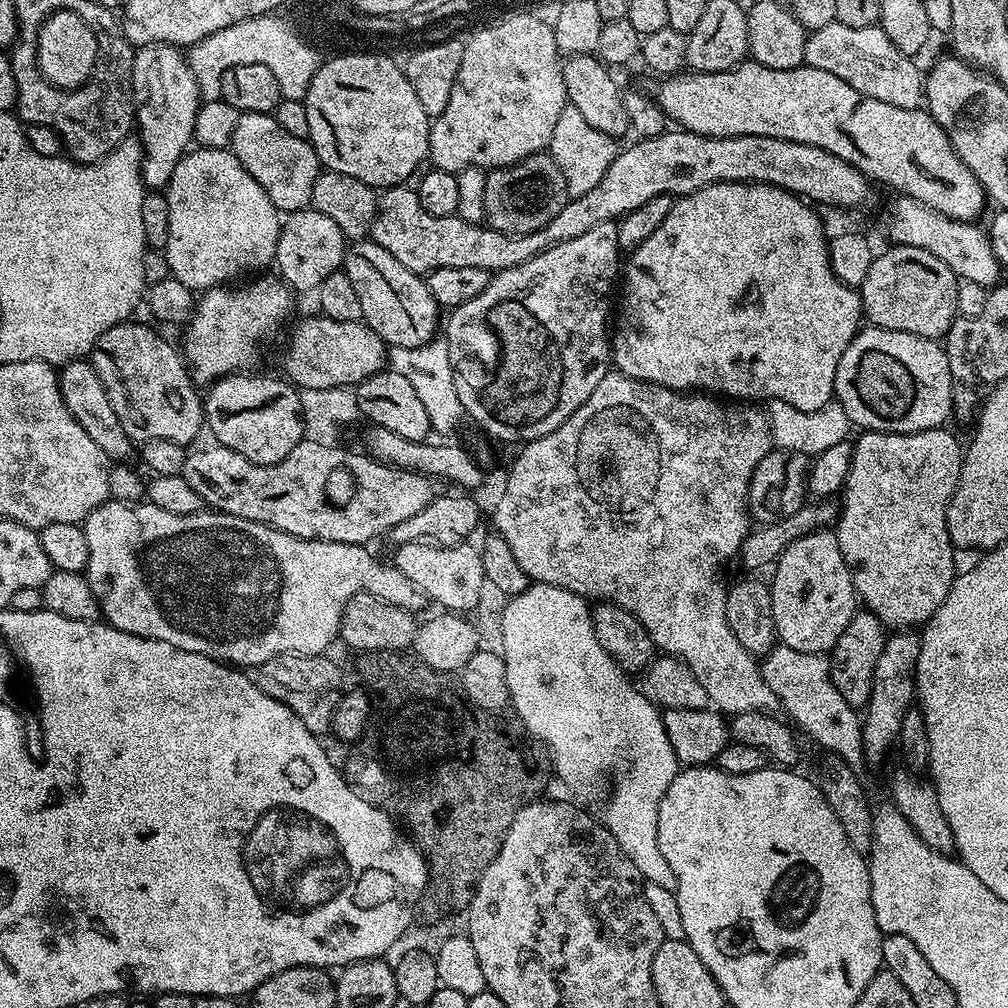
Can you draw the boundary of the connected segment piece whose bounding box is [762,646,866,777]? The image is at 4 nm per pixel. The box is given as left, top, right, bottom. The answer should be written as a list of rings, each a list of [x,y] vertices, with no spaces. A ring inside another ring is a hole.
[[[783,646],[773,647],[762,660],[762,671],[766,682],[774,690],[777,701],[788,707],[787,719],[793,725],[800,724],[799,731],[817,740],[825,753],[842,758],[858,777],[865,775],[866,761],[862,742],[862,720],[857,709],[851,708],[838,694],[837,687],[830,678],[828,656],[818,652],[790,650]]]

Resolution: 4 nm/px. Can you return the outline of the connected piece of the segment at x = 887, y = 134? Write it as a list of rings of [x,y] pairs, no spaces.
[[[745,62],[738,65],[737,68],[731,68],[725,72],[694,72],[688,70],[683,74],[661,79],[659,83],[660,85],[657,86],[656,92],[654,91],[656,105],[664,111],[665,117],[669,121],[677,120],[680,123],[677,125],[683,131],[697,132],[700,136],[745,136],[746,134],[758,134],[759,136],[786,138],[790,142],[802,142],[810,146],[818,146],[822,150],[830,150],[830,154],[842,158],[846,163],[853,164],[854,167],[868,177],[869,181],[875,182],[877,185],[879,185],[878,183],[885,184],[886,187],[893,188],[893,193],[914,198],[918,202],[930,206],[930,210],[938,210],[938,214],[946,214],[946,218],[951,220],[976,222],[981,219],[979,216],[984,212],[984,200],[986,204],[984,187],[980,185],[978,178],[974,178],[970,166],[966,166],[966,162],[962,162],[962,158],[958,158],[958,154],[954,150],[946,130],[942,130],[942,126],[938,126],[938,122],[933,118],[931,112],[923,107],[915,108],[914,110],[902,110],[902,106],[890,106],[890,102],[878,102],[878,98],[866,98],[866,94],[858,94],[858,90],[854,90],[854,86],[842,82],[842,78],[838,78],[838,74],[830,74],[830,70],[818,70],[817,68],[809,68],[807,66],[791,68],[790,70],[770,70],[766,66],[755,62]]]

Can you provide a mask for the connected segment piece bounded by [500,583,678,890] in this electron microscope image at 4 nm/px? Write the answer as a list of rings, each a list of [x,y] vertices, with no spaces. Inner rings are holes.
[[[533,583],[521,596],[511,597],[510,602],[504,608],[504,613],[500,616],[500,640],[504,643],[502,647],[502,655],[504,665],[506,666],[506,682],[510,694],[515,698],[516,704],[520,704],[520,711],[524,711],[523,721],[526,722],[529,733],[535,739],[541,740],[548,747],[548,755],[551,757],[551,767],[554,769],[555,775],[560,775],[560,780],[568,788],[592,788],[599,782],[603,776],[608,776],[611,772],[624,772],[631,764],[636,764],[644,756],[644,788],[616,788],[612,792],[612,805],[605,810],[602,815],[602,823],[605,828],[610,830],[610,834],[614,834],[614,838],[618,842],[618,846],[622,846],[622,854],[626,854],[626,858],[630,858],[630,862],[634,862],[634,866],[638,866],[638,874],[641,881],[653,884],[656,888],[675,889],[676,879],[674,878],[674,870],[670,870],[670,862],[666,862],[666,857],[662,855],[662,850],[658,850],[658,810],[662,798],[666,794],[666,790],[670,786],[670,782],[674,782],[678,771],[678,761],[675,756],[666,754],[666,741],[663,731],[658,730],[652,725],[652,719],[657,719],[658,708],[655,703],[647,695],[643,696],[634,685],[631,684],[629,673],[616,664],[614,658],[610,654],[601,651],[598,644],[598,638],[592,632],[592,611],[591,607],[584,609],[586,604],[585,597],[574,594],[565,588],[558,586],[550,586],[549,584]]]

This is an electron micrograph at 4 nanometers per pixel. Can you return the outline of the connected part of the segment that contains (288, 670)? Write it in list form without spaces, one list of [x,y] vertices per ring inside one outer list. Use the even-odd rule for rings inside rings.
[[[287,652],[281,656],[272,656],[262,662],[254,672],[256,685],[278,702],[282,702],[306,726],[306,730],[317,734],[327,733],[332,722],[332,711],[336,708],[337,697],[324,692],[320,696],[320,688],[327,684],[336,684],[340,680],[340,672],[332,660],[327,660],[327,655],[300,656],[297,652]]]

